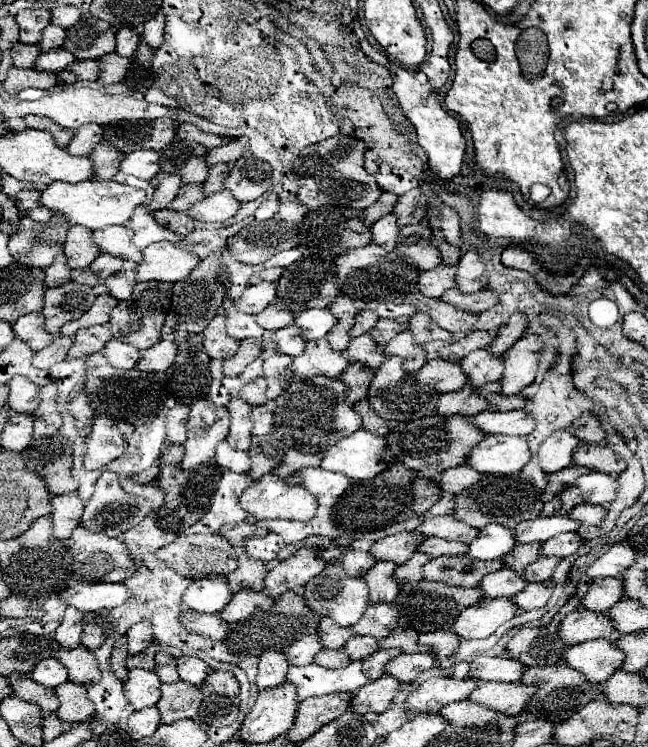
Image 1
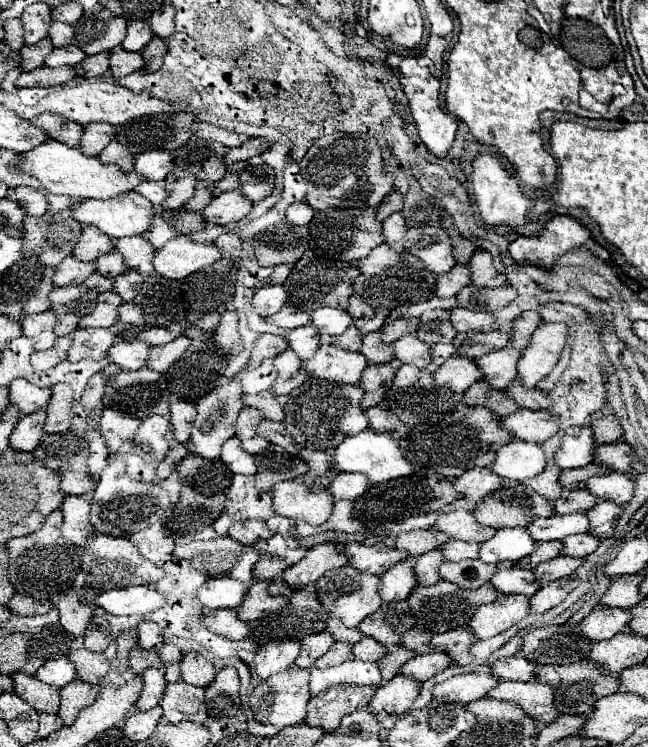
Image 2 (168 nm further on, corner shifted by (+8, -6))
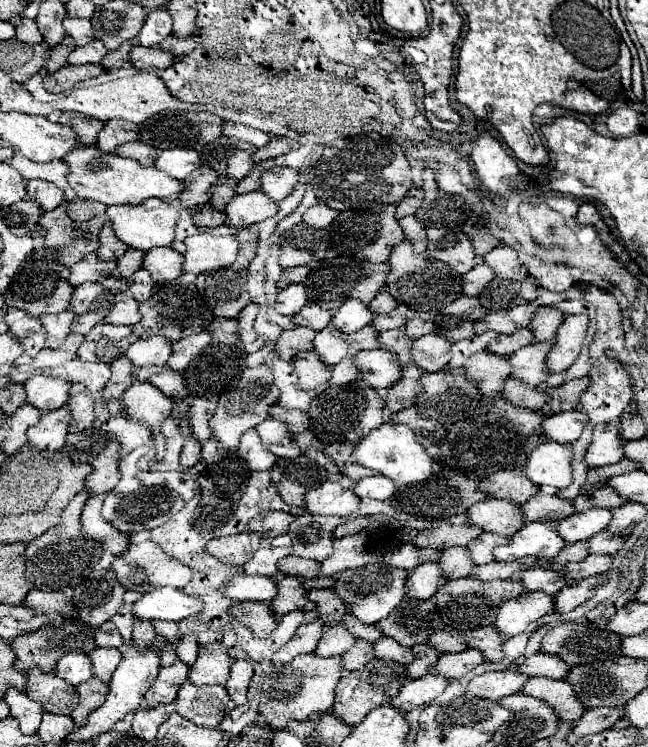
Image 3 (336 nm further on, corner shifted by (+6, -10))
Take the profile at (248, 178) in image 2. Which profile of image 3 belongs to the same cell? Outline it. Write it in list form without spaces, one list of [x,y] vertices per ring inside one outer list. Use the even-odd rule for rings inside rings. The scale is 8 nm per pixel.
[[[276,166],[276,168],[266,170],[260,176],[260,190],[268,194],[268,198],[272,198],[274,202],[280,202],[292,192],[296,182],[298,182],[298,170]]]

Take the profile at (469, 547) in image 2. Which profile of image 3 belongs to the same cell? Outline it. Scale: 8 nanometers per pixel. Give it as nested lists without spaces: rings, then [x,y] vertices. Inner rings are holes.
[[[480,534],[478,538],[474,538],[472,542],[468,542],[468,550],[470,550],[470,558],[474,564],[488,564],[494,560],[492,550],[500,544],[506,544],[508,538],[504,536],[496,536],[496,534]]]

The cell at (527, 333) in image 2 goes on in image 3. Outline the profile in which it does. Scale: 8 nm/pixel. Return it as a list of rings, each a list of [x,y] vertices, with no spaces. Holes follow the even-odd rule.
[[[542,306],[540,312],[534,314],[530,322],[530,330],[534,332],[536,342],[552,342],[554,340],[554,330],[562,322],[562,312],[552,308],[552,306]]]

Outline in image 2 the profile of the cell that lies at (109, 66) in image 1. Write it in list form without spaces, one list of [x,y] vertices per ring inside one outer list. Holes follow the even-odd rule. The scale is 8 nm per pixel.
[[[122,46],[110,52],[110,72],[114,76],[126,76],[144,68],[142,52],[126,52]]]

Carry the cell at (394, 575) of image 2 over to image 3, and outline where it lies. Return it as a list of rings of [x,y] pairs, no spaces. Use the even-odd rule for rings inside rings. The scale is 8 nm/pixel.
[[[426,562],[416,566],[410,574],[408,574],[408,582],[406,582],[406,590],[408,590],[408,598],[420,598],[426,600],[430,598],[438,586],[444,582],[442,578],[442,570],[436,562]]]

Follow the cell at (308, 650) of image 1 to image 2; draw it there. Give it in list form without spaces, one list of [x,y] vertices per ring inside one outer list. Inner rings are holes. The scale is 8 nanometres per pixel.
[[[328,630],[306,636],[302,640],[302,652],[300,652],[300,656],[296,658],[294,664],[296,666],[306,666],[306,668],[314,666],[314,662],[332,648],[332,644],[334,644],[334,638]]]

